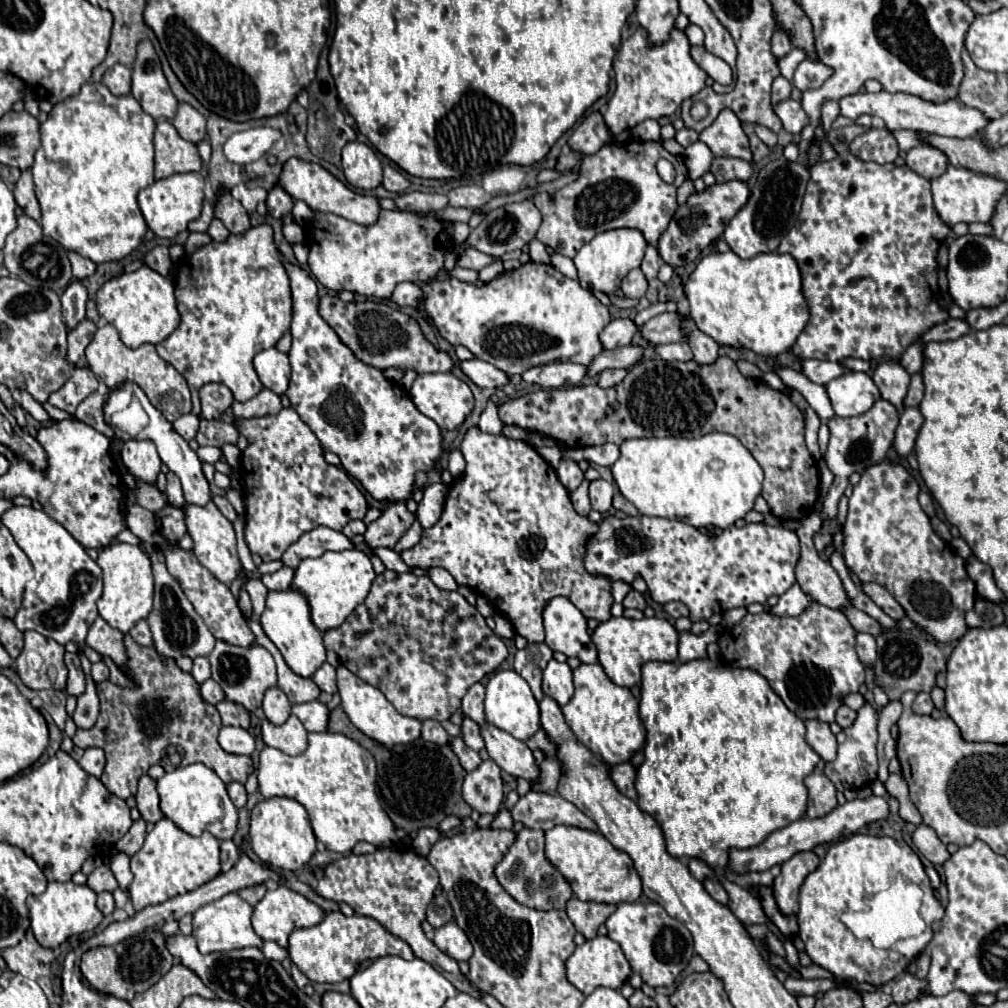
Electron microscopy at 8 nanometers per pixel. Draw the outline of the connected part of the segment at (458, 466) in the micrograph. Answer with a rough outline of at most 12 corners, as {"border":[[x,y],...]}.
{"border":[[461,451],[449,453],[449,473],[451,479],[463,475],[465,459]]}

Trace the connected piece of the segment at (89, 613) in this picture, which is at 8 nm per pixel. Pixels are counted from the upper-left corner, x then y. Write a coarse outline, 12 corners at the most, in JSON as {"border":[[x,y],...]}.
{"border":[[41,509],[1,521],[35,577],[13,619],[85,649],[101,567]]}

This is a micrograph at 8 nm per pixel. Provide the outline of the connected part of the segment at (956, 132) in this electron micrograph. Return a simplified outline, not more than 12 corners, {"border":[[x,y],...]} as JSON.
{"border":[[887,91],[847,95],[841,115],[891,131],[983,135],[989,117],[959,99],[937,105]]}

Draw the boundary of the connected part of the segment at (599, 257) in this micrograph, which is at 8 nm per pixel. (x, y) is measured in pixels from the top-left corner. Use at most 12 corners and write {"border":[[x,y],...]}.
{"border":[[635,229],[595,235],[573,257],[583,289],[613,293],[641,265]]}

